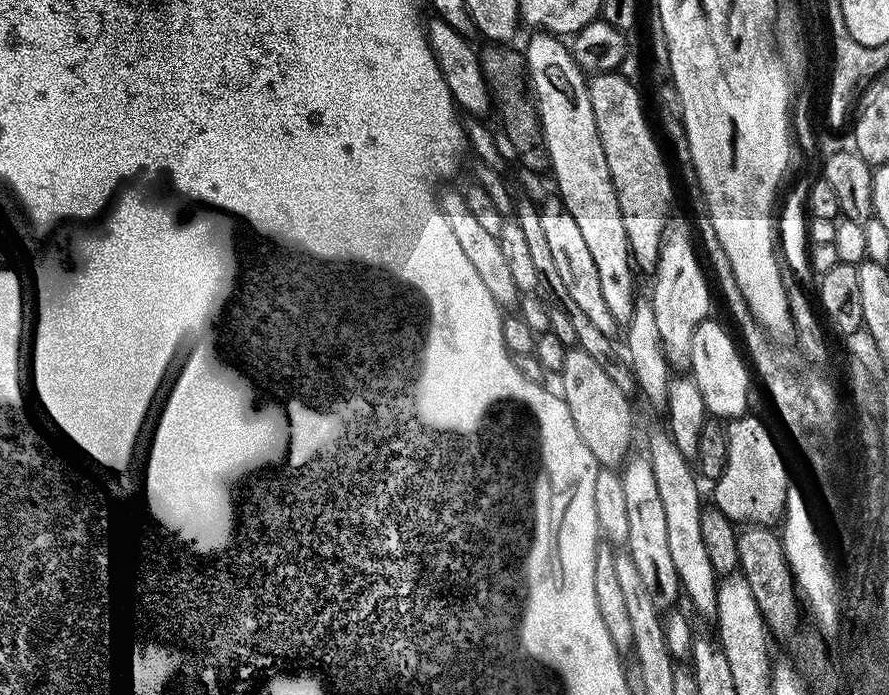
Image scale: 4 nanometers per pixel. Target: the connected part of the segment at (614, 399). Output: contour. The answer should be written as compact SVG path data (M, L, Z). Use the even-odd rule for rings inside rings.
M579 350L565 351L564 360L560 363L559 391L570 410L570 418L574 418L574 426L578 426L578 434L582 434L582 442L590 446L597 462L612 466L624 452L628 444L628 431L632 428L632 410L628 406L628 396L616 385L608 368L598 366L590 354Z

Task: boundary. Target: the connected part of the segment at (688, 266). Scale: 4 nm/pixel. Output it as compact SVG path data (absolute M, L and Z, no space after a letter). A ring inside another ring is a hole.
M676 226L669 227L664 244L660 248L658 266L654 273L656 281L652 284L652 309L658 325L658 334L662 337L662 350L669 369L691 369L690 342L694 342L694 330L703 320L709 319L712 308L712 292L708 289L708 280L700 269L700 260L688 241L688 236Z

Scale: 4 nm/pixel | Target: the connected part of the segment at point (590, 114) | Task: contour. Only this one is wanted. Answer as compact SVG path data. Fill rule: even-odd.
M536 30L531 33L528 48L523 49L526 65L526 80L534 97L536 114L540 118L540 129L544 135L544 146L548 152L550 175L556 179L559 199L563 200L566 210L574 214L574 222L582 229L582 238L594 257L594 266L598 266L598 286L602 286L602 302L606 302L610 314L614 314L617 325L627 325L638 299L636 284L632 281L634 263L628 251L626 226L622 226L622 214L618 206L618 198L614 190L614 182L610 178L610 166L606 162L606 154L602 150L602 142L598 138L598 130L594 122L594 106L590 106L588 80L572 56L571 47L561 37L551 32Z

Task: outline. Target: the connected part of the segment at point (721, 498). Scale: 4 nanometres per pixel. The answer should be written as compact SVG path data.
M753 414L727 421L724 432L724 469L716 480L714 507L736 526L768 526L784 509L784 468L768 428Z

